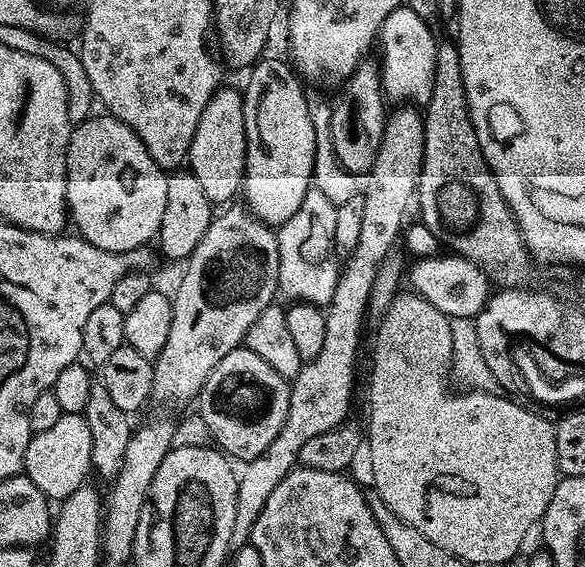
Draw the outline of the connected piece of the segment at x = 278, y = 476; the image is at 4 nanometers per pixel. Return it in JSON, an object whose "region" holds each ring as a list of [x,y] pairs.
{"region":[[[395,107],[392,113],[390,110],[383,126],[377,159],[373,159],[373,167],[366,174],[367,186],[361,189],[365,199],[361,236],[353,255],[342,262],[337,291],[333,291],[333,299],[325,306],[325,347],[321,347],[317,359],[304,363],[299,374],[290,382],[289,415],[285,415],[285,423],[281,431],[277,431],[277,439],[273,439],[261,455],[246,462],[238,474],[237,515],[233,523],[232,546],[250,542],[257,515],[261,515],[269,495],[273,495],[273,487],[285,479],[290,469],[296,468],[302,445],[321,435],[321,431],[333,431],[350,418],[347,416],[351,413],[351,400],[355,397],[355,368],[359,365],[363,321],[368,320],[369,291],[373,291],[373,278],[377,275],[377,267],[381,267],[381,259],[396,248],[398,241],[395,240],[398,237],[400,240],[404,232],[403,216],[410,205],[412,208],[417,197],[424,147],[420,110],[415,107]]]}

